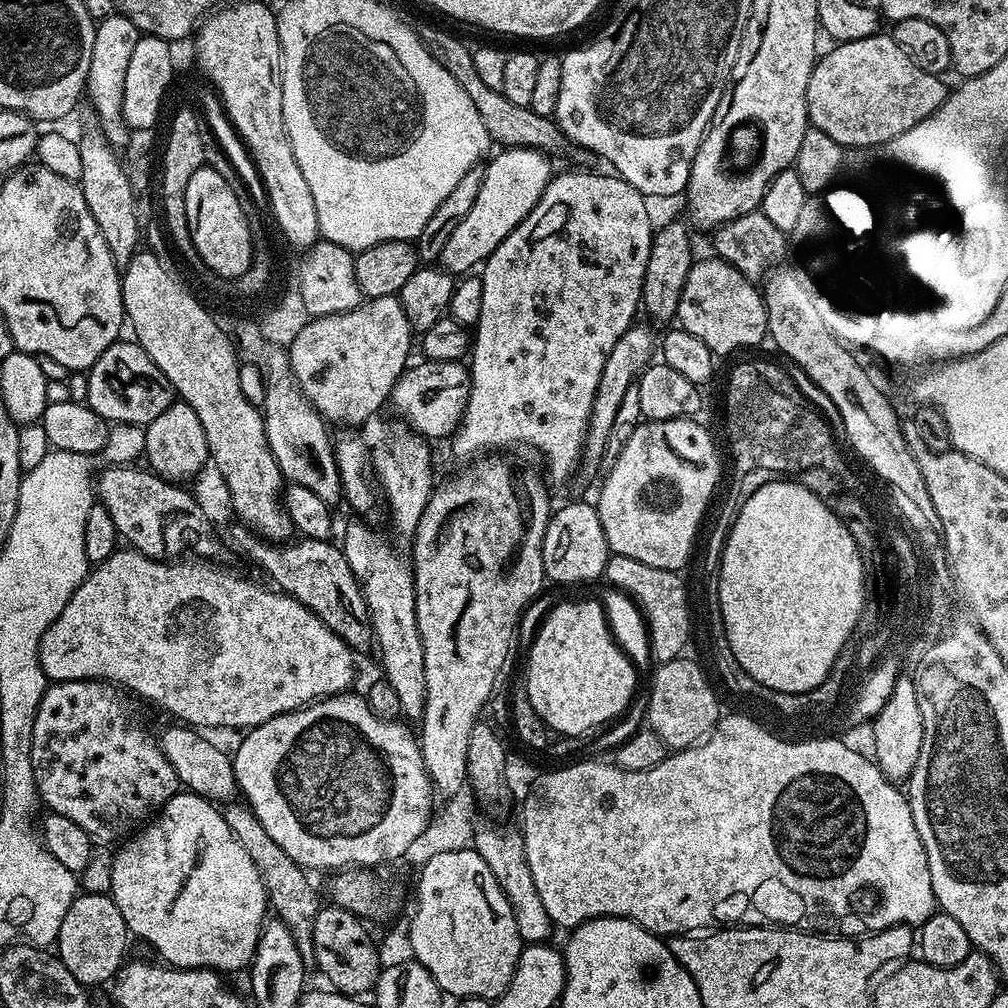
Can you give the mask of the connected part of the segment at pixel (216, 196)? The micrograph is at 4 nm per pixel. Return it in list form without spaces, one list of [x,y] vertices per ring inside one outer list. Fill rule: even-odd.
[[[202,167],[191,175],[186,185],[186,222],[189,223],[194,249],[201,255],[206,268],[211,270],[213,277],[229,282],[240,279],[252,264],[254,247],[252,236],[254,230],[246,222],[246,214],[242,214],[242,205],[230,190],[218,170]]]

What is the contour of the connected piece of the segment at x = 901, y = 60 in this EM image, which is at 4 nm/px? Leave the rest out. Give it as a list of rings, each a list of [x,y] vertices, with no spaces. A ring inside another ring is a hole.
[[[890,34],[845,40],[832,46],[825,56],[823,53],[812,68],[808,83],[808,123],[848,148],[874,148],[898,138],[898,134],[906,134],[910,126],[918,126],[918,122],[932,116],[950,91],[949,85],[942,81],[939,75],[916,66]]]

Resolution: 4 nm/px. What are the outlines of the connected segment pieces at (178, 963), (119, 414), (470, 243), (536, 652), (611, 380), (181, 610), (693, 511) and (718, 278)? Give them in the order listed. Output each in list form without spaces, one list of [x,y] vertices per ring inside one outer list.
[[[180,790],[135,836],[136,840],[129,839],[120,856],[112,860],[110,889],[129,933],[135,939],[137,936],[145,940],[161,956],[157,956],[161,961],[178,968],[211,968],[221,974],[247,969],[256,953],[270,905],[254,861],[242,850],[242,842],[234,838],[230,826],[226,826],[223,811],[195,792]]]
[[[124,338],[112,344],[94,362],[94,366],[87,369],[88,377],[88,407],[94,410],[106,422],[117,424],[138,424],[147,426],[151,420],[158,418],[162,410],[166,410],[174,402],[172,384],[154,366],[154,362],[142,350],[139,344]]]
[[[505,148],[497,153],[487,161],[488,168],[483,169],[482,186],[478,186],[474,207],[462,222],[458,222],[442,250],[438,264],[445,272],[468,274],[475,269],[472,268],[475,264],[476,267],[483,265],[486,257],[494,254],[497,246],[524,221],[526,214],[534,210],[538,198],[542,198],[552,180],[554,169],[548,161],[551,159],[537,148]]]
[[[596,598],[572,600],[569,604],[558,605],[545,618],[544,625],[541,626],[540,633],[537,634],[536,641],[528,652],[526,683],[530,706],[538,710],[538,714],[548,723],[553,733],[580,736],[591,728],[599,729],[615,721],[629,707],[627,704],[631,702],[632,691],[636,688],[636,675],[637,669],[612,637],[601,601]]]
[[[633,323],[632,327],[627,328],[622,334],[622,338],[618,338],[618,342],[614,342],[614,350],[610,350],[610,358],[606,358],[606,366],[602,366],[602,378],[598,378],[598,390],[594,394],[594,406],[590,410],[588,433],[584,439],[582,453],[582,472],[585,472],[588,476],[601,471],[602,450],[606,448],[610,426],[613,425],[614,418],[617,417],[622,396],[626,394],[626,390],[629,389],[632,381],[635,381],[640,373],[653,363],[654,353],[658,348],[658,340],[657,337],[652,337],[652,332],[647,328],[647,326],[649,327],[647,323],[644,323],[645,325],[640,323]]]
[[[118,550],[110,558],[106,558],[100,564],[95,565],[89,571],[88,577],[74,590],[70,602],[58,614],[58,618],[42,634],[40,643],[40,665],[49,681],[59,682],[62,680],[102,680],[109,684],[119,686],[129,693],[137,692],[144,700],[165,708],[177,721],[191,726],[197,730],[209,730],[208,728],[240,728],[247,730],[257,728],[262,722],[274,718],[278,714],[293,712],[299,708],[307,708],[325,696],[338,696],[353,687],[352,679],[356,676],[356,664],[352,661],[353,649],[348,643],[318,614],[314,614],[302,602],[298,602],[293,596],[287,596],[285,592],[275,587],[263,588],[228,568],[219,568],[216,562],[209,562],[204,558],[180,558],[175,562],[167,560],[151,560],[148,556],[135,550]]]
[[[692,418],[682,420],[649,420],[641,422],[618,454],[618,462],[607,469],[600,497],[594,500],[609,549],[615,555],[638,558],[646,566],[680,572],[692,556],[692,543],[700,528],[700,519],[708,508],[708,499],[720,480],[720,460],[712,436]]]
[[[719,258],[697,259],[690,274],[686,274],[686,286],[682,286],[682,298],[678,302],[676,320],[694,338],[706,342],[717,357],[739,348],[752,348],[768,336],[768,315],[761,289],[747,280],[734,266]]]

